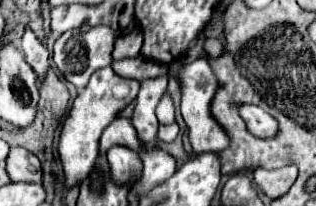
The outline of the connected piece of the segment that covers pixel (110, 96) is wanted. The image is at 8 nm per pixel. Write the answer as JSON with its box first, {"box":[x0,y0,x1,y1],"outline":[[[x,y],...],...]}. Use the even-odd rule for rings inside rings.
{"box":[58,66,140,186],"outline":[[[106,66],[106,68],[100,68],[98,72],[94,72],[88,86],[76,96],[70,114],[66,116],[66,120],[62,124],[60,146],[58,146],[60,160],[64,166],[64,174],[66,174],[66,186],[76,184],[90,174],[90,170],[94,168],[96,158],[98,158],[98,140],[100,140],[102,130],[116,118],[116,114],[126,104],[130,104],[136,98],[138,88],[140,88],[140,84],[136,80],[126,80],[126,78],[118,76],[110,66]]]}

